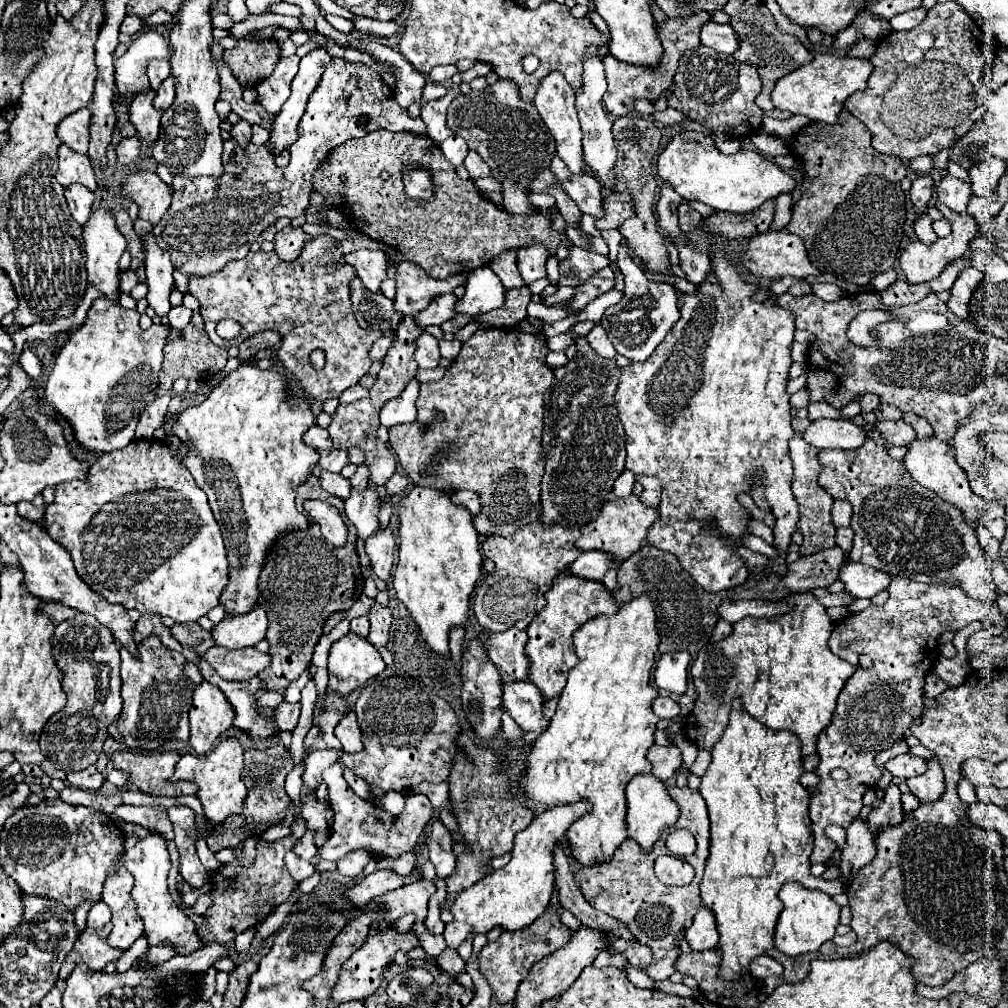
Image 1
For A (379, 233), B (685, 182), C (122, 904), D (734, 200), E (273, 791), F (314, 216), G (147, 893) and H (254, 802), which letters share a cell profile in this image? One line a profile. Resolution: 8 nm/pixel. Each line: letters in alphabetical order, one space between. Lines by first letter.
A F
B D
C
E H
G

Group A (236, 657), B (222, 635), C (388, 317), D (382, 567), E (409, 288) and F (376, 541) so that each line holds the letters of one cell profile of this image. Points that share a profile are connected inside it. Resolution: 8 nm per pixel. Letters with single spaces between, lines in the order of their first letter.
A
B
C
D F
E

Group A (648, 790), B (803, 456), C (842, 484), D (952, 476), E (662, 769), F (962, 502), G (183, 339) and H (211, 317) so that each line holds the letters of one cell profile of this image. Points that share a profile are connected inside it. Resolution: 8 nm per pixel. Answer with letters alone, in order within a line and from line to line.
A
B
C
D F
E
G
H

